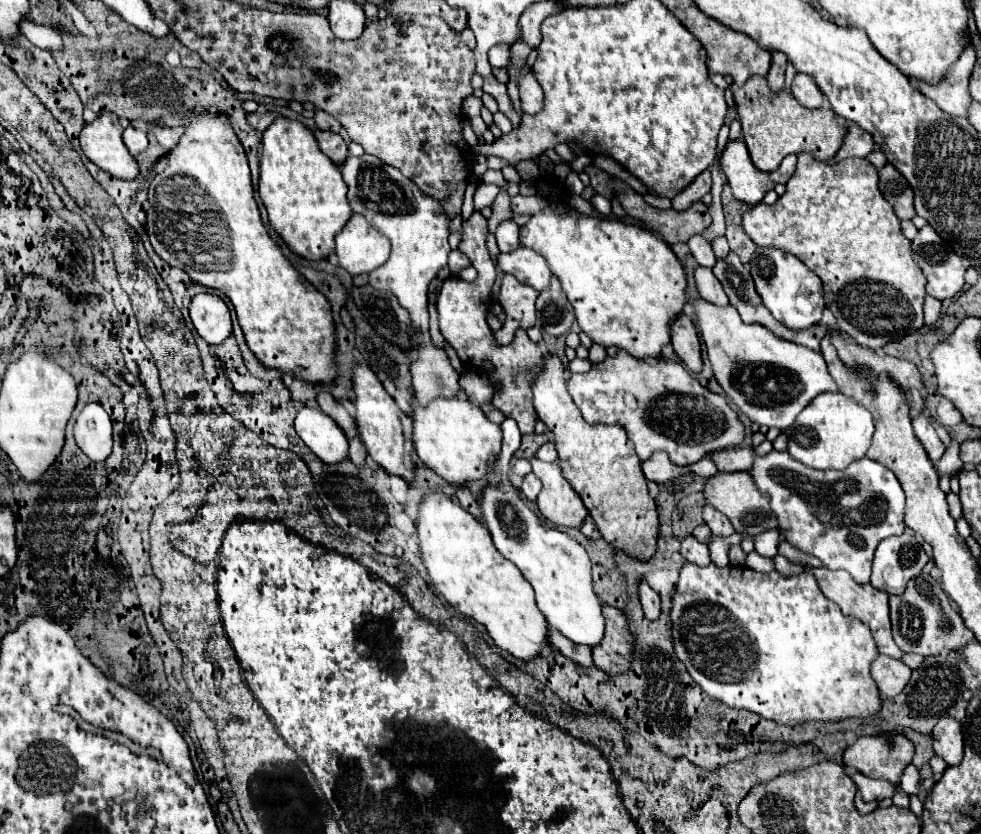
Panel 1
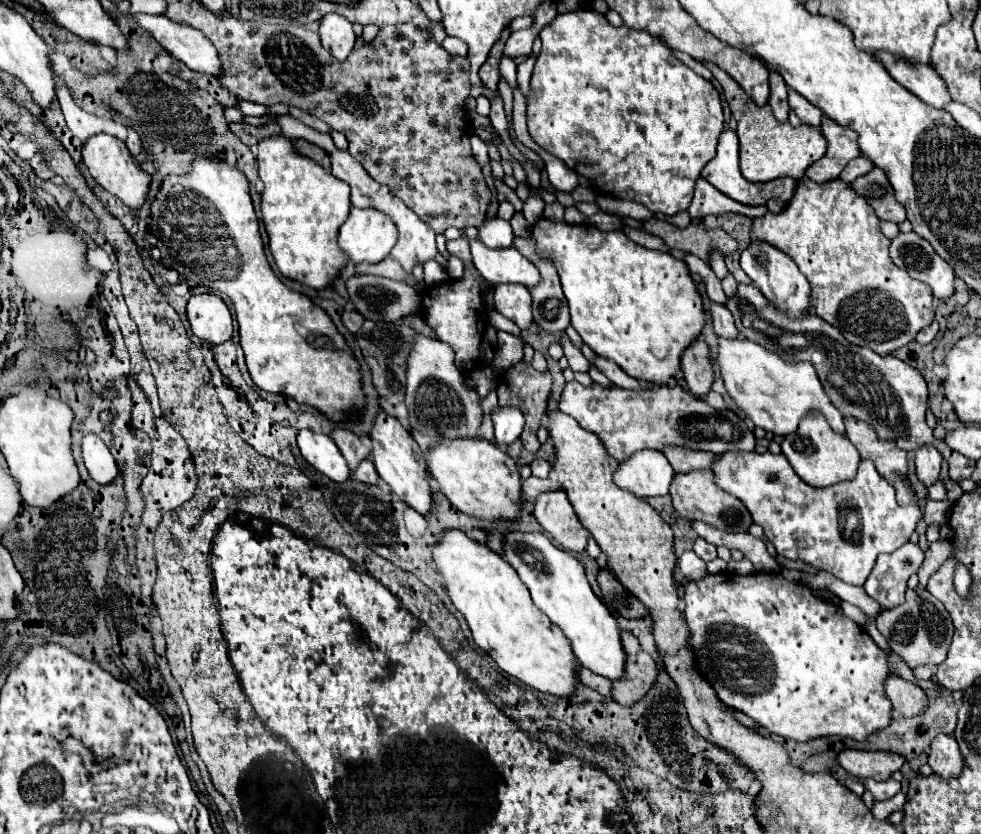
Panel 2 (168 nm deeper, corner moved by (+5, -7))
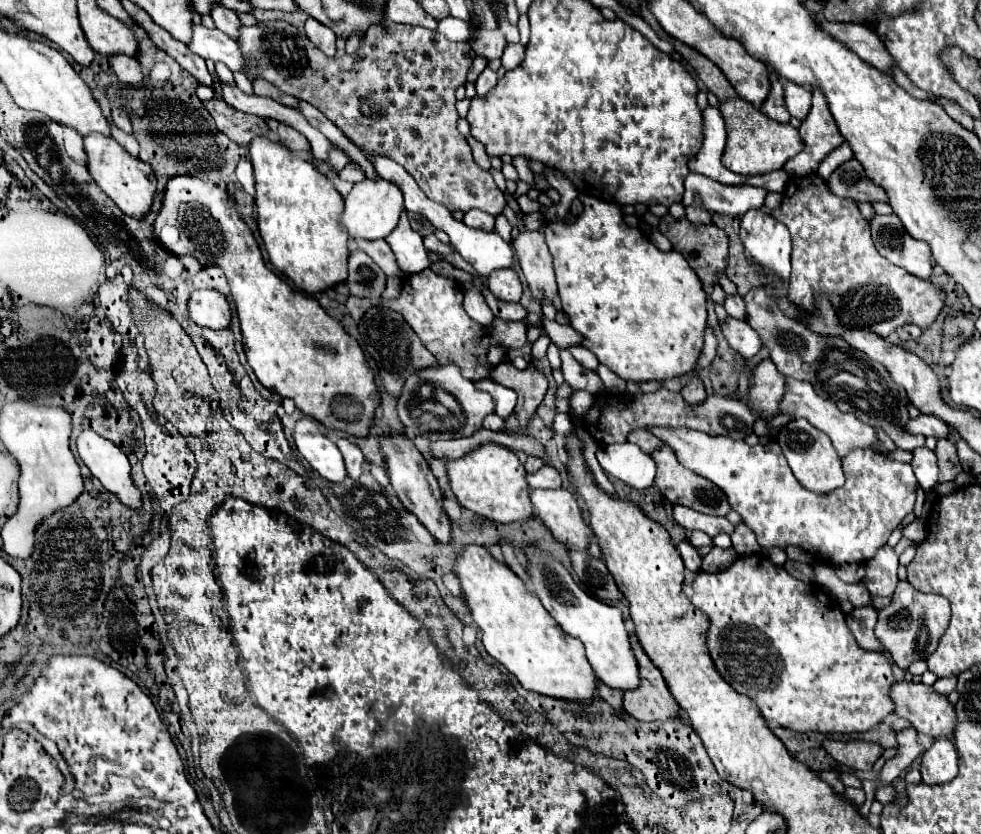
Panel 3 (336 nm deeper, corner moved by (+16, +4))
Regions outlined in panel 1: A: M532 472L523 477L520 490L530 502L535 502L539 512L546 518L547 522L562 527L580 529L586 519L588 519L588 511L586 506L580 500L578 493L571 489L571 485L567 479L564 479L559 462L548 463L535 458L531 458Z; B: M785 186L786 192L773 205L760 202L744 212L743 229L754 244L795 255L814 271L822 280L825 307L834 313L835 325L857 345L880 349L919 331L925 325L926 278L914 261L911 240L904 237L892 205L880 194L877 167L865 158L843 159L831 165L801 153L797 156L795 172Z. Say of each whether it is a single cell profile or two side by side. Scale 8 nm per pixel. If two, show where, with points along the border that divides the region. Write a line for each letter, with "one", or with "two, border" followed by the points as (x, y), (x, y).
A: two, border (532, 471), (542, 485), (535, 502)
B: one

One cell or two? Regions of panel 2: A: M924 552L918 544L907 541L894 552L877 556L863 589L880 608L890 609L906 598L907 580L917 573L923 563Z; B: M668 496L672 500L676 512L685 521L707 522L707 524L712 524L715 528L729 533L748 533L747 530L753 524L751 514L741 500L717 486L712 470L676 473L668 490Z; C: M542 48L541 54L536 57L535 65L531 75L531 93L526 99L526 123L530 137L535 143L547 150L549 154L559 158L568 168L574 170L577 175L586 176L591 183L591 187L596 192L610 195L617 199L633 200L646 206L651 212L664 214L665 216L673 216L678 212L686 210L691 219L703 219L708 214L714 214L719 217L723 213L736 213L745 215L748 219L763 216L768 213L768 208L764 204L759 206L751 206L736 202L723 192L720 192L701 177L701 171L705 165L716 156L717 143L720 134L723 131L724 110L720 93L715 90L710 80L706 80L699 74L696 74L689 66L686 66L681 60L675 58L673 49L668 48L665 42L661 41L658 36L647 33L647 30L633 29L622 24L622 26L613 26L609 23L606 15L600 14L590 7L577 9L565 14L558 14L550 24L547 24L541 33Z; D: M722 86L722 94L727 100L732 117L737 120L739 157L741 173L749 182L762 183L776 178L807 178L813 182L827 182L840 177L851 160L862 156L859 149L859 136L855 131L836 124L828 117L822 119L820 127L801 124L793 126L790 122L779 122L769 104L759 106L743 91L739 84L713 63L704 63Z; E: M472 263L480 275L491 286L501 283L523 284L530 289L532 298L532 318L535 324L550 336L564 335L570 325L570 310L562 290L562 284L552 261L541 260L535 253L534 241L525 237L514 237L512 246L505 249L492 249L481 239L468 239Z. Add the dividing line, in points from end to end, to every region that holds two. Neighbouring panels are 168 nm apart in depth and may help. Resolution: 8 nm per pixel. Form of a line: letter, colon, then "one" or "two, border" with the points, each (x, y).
A: one
B: one
C: two, border (700, 176), (694, 183), (693, 194), (686, 210)
D: two, border (820, 127), (819, 129), (827, 144), (826, 152), (804, 172), (804, 175)
E: two, border (512, 246), (518, 249), (539, 272), (538, 282), (529, 288)

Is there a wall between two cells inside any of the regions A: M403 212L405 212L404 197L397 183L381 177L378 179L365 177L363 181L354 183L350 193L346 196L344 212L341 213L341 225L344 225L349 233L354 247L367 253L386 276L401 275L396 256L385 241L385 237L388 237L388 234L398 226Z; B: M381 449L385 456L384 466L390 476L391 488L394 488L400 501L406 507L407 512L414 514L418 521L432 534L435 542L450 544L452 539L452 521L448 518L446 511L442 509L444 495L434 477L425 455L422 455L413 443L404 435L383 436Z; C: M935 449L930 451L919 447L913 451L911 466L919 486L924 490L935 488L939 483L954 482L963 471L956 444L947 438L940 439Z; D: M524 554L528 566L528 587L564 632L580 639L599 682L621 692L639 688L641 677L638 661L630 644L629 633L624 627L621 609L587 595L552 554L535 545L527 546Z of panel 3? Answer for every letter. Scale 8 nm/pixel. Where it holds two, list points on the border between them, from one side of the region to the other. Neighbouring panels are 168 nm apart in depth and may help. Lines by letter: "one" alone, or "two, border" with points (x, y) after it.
A: two, border (352, 239), (355, 237), (384, 239)
B: one
C: two, border (935, 451), (934, 454), (938, 467), (937, 480), (939, 482)
D: one

